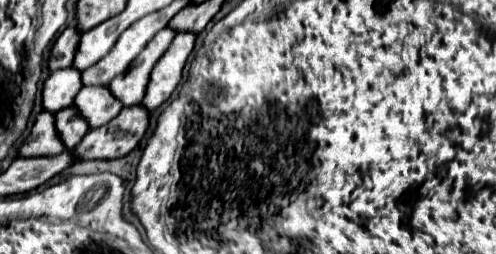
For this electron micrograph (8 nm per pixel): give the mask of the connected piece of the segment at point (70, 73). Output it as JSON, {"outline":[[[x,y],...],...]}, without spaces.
{"outline":[[[64,68],[50,74],[50,78],[44,82],[44,108],[50,112],[58,112],[60,108],[66,108],[74,102],[76,92],[80,92],[80,74],[76,68]]]}

